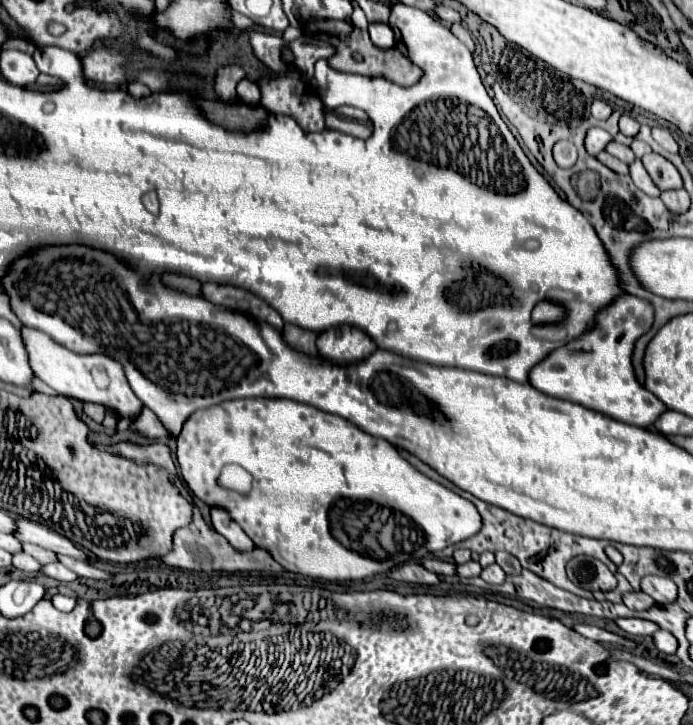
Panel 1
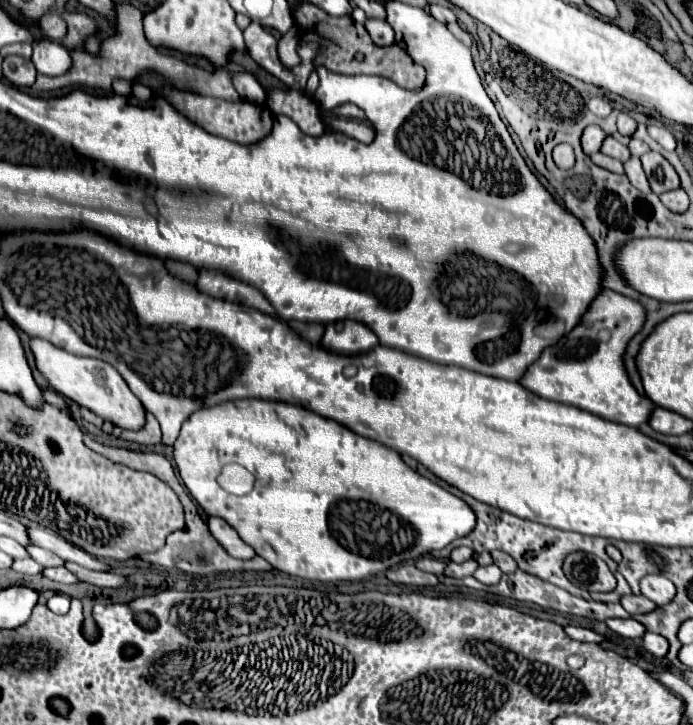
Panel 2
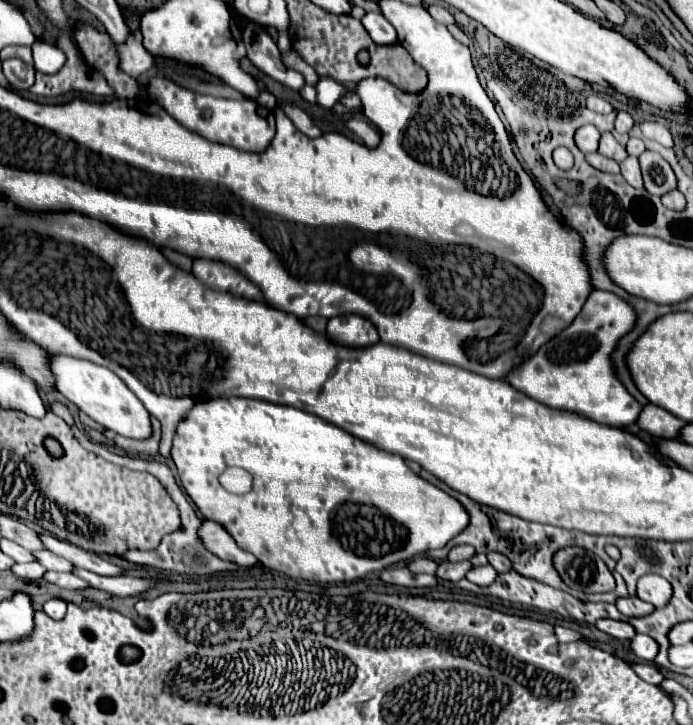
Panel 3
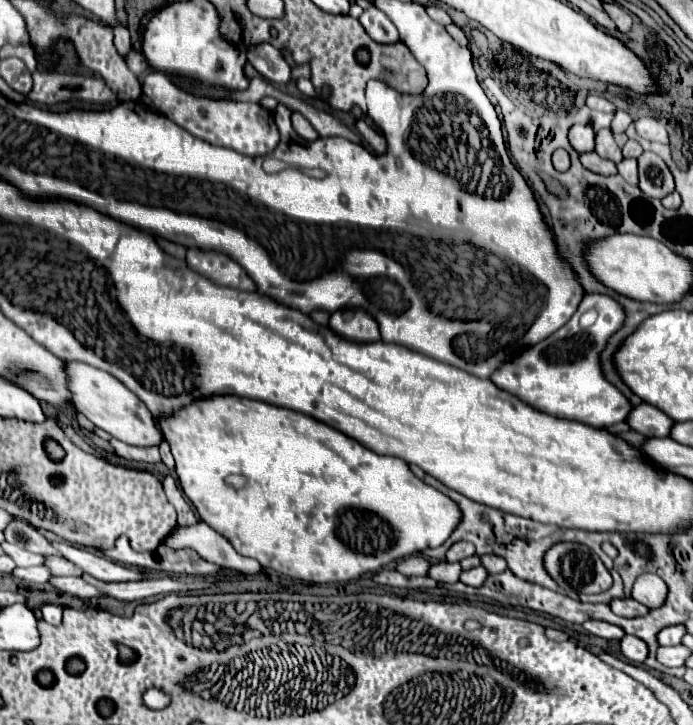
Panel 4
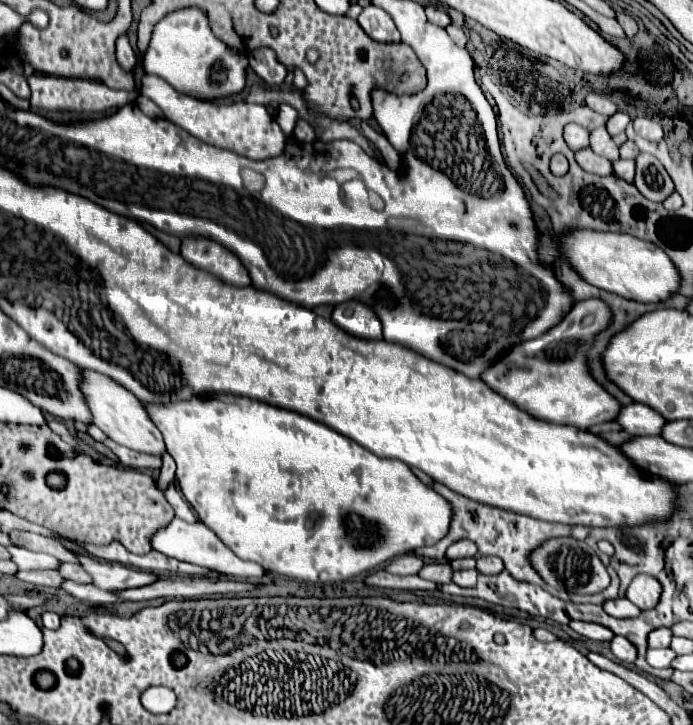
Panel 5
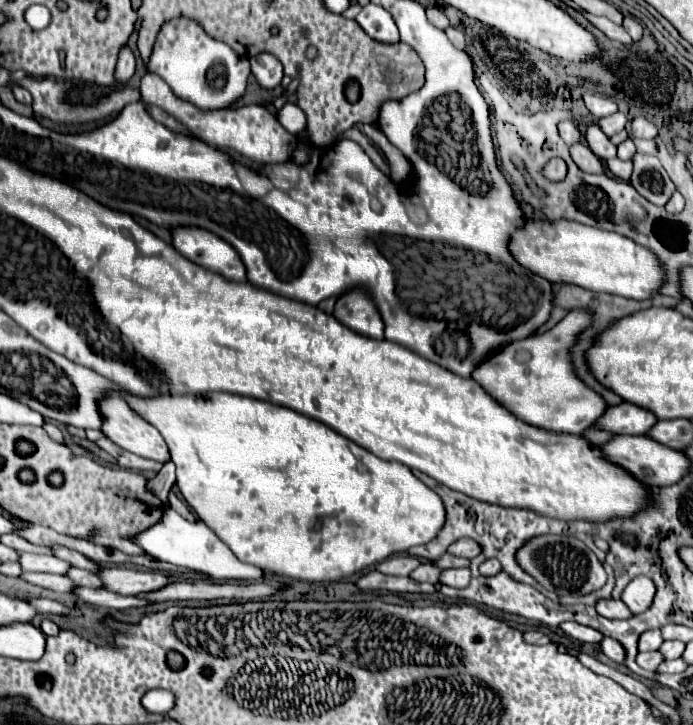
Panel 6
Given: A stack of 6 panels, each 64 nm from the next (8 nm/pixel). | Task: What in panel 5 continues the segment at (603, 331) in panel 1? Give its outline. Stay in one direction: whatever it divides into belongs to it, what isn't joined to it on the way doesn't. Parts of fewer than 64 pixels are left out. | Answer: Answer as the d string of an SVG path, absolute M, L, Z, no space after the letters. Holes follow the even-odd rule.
M582 300L580 304L574 304L570 314L550 332L536 340L518 344L506 358L488 368L482 374L482 380L492 384L496 392L504 394L504 398L512 400L516 406L520 404L522 410L532 412L534 418L546 422L570 424L582 430L602 422L612 422L620 414L622 404L594 380L588 368L588 348L610 322L612 312L608 312L604 300ZM588 314L594 316L594 322L584 326L582 318Z

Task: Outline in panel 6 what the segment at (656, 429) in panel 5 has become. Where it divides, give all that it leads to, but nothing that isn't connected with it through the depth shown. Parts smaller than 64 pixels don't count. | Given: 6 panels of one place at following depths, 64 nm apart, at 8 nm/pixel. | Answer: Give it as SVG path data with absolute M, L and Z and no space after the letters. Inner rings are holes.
M622 402L618 406L610 406L596 426L612 434L648 434L656 422L656 416L646 408Z

